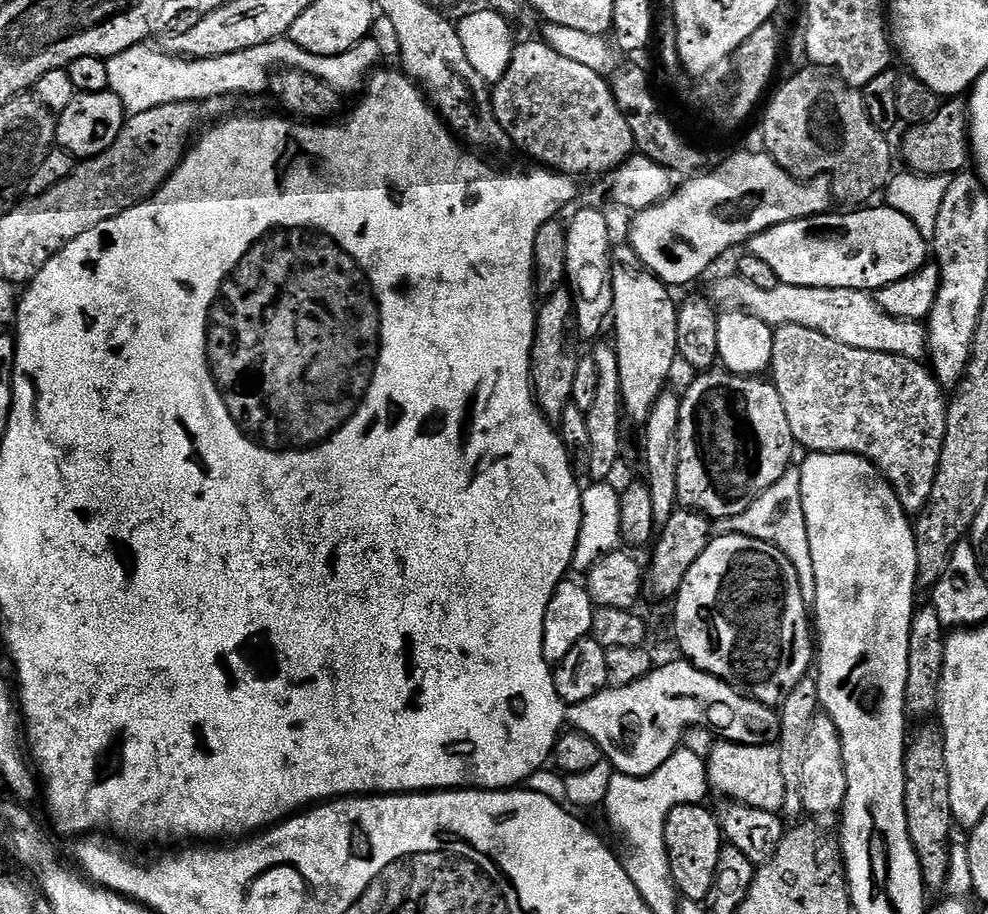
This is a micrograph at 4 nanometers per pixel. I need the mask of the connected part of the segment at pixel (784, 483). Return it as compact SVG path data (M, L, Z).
M792 466L770 490L766 490L742 514L718 520L712 524L712 536L749 536L762 542L772 544L786 558L790 558L790 566L794 566L794 574L798 574L798 586L802 586L802 602L815 605L814 590L814 558L810 558L810 534L806 534L806 514L802 510L802 482L799 467Z

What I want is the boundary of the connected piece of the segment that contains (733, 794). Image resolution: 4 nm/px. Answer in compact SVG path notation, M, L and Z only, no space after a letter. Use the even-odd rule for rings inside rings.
M716 742L712 753L707 753L708 783L711 791L721 792L722 797L737 804L745 804L758 810L779 813L784 807L784 779L780 765L780 749L771 744L734 744L731 742Z

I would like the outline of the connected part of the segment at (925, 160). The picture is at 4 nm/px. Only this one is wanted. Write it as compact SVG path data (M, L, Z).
M948 98L943 101L938 114L930 122L914 124L907 129L904 145L898 152L904 155L909 169L917 176L952 176L965 171L970 164L969 101L964 98Z

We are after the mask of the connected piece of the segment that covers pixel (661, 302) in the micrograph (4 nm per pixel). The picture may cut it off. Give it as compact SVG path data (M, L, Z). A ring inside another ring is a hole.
M628 242L617 243L612 250L612 285L614 306L610 317L611 327L616 327L614 347L618 358L618 378L622 378L622 402L624 415L636 426L643 426L650 418L654 402L669 387L672 367L678 364L678 300L672 297L673 289L657 278L643 264Z

